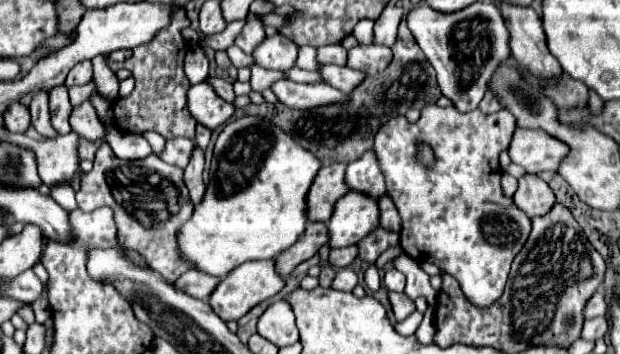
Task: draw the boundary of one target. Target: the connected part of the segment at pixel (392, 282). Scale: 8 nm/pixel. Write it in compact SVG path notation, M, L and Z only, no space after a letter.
M389 268L389 270L385 272L385 278L383 278L383 282L385 282L387 290L403 292L403 288L405 288L405 276L403 276L399 270L395 270L395 268Z

